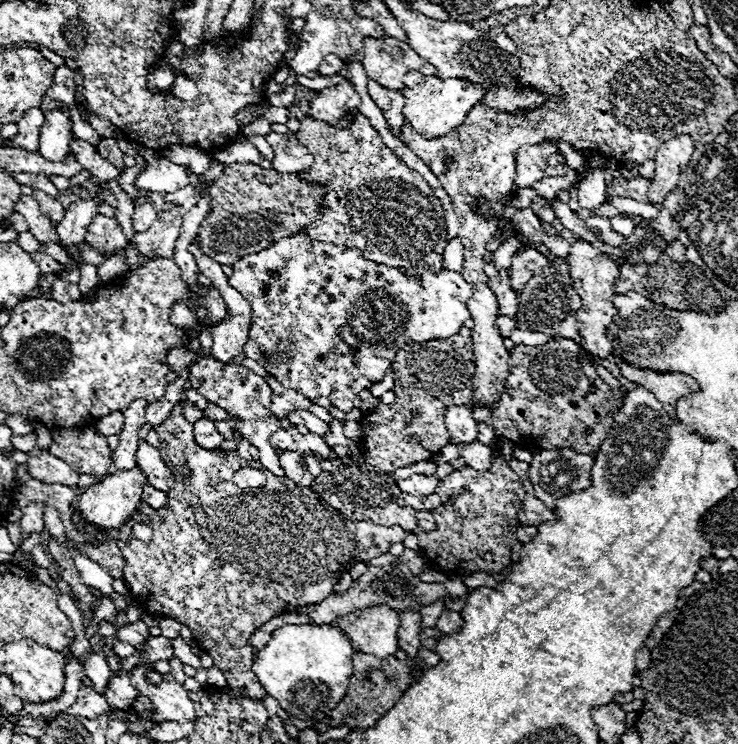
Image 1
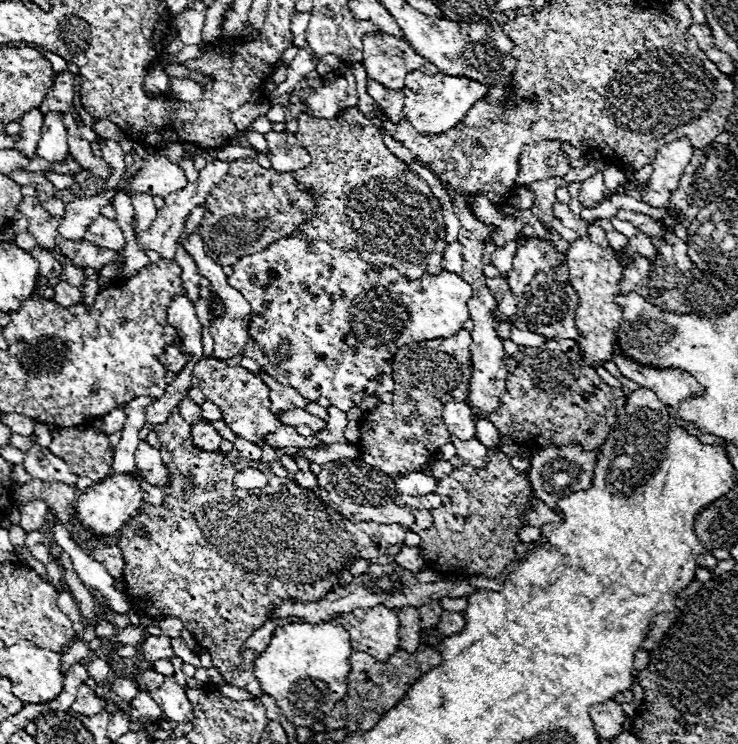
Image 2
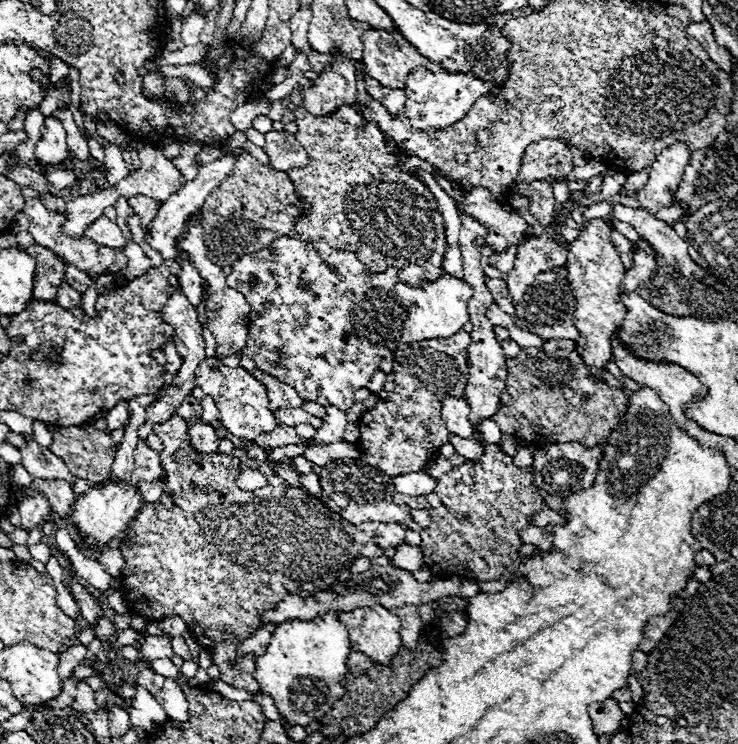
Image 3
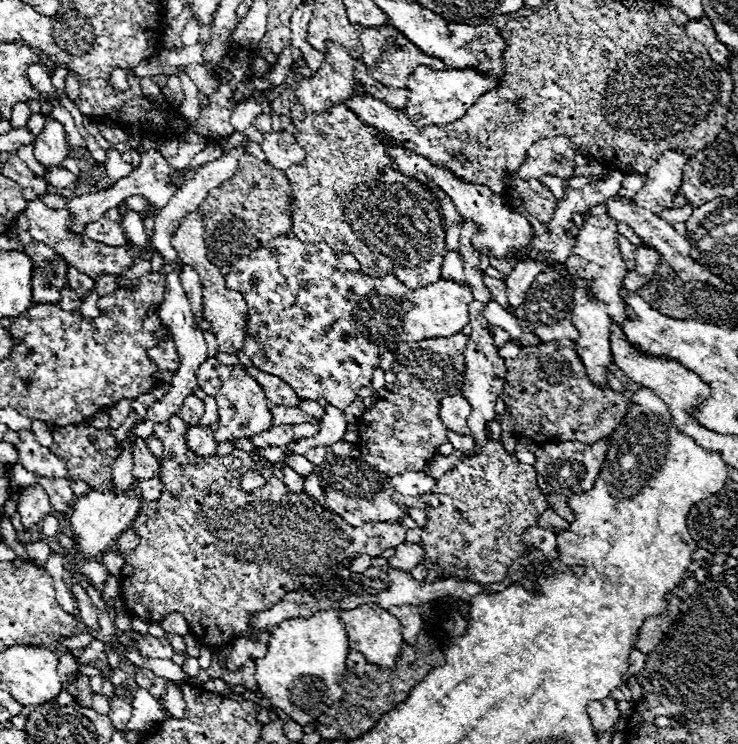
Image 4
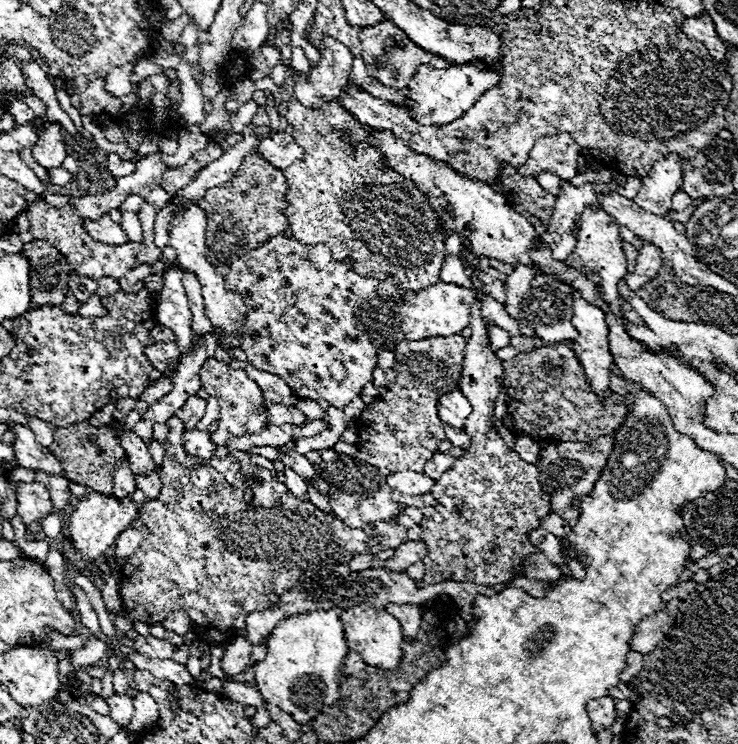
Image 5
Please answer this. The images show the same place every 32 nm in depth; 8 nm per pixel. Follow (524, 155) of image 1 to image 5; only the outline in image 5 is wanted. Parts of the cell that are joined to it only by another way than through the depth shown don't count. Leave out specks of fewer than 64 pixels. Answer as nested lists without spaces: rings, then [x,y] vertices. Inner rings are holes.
[[[566,132],[550,138],[540,138],[530,150],[526,164],[522,164],[518,172],[522,172],[522,176],[536,176],[542,170],[550,170],[560,178],[572,180],[578,176],[580,154],[582,146],[576,144],[574,138]]]

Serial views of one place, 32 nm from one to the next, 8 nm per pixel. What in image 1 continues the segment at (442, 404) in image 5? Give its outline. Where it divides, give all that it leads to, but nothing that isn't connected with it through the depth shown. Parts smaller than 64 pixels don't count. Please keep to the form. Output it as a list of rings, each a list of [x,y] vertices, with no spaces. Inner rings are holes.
[[[448,406],[444,414],[444,424],[450,432],[452,442],[472,442],[478,436],[476,420],[468,406]]]

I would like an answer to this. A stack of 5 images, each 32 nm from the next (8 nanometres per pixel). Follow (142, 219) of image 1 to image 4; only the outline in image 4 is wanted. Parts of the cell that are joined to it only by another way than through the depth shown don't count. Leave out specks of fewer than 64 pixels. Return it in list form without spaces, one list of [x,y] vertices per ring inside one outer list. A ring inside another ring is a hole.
[[[132,196],[125,200],[125,206],[128,210],[137,212],[138,214],[142,214],[146,211],[146,204],[148,204],[148,200],[146,200],[143,196]]]

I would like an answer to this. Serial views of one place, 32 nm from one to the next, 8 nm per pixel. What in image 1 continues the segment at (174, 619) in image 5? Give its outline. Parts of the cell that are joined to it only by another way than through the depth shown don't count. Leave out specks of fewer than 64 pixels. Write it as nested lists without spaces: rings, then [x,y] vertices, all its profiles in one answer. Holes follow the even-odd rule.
[[[164,618],[164,620],[160,620],[160,630],[162,630],[162,636],[166,636],[166,638],[178,638],[180,636],[180,628],[182,628],[182,624],[178,622],[178,620],[174,620],[174,618]]]

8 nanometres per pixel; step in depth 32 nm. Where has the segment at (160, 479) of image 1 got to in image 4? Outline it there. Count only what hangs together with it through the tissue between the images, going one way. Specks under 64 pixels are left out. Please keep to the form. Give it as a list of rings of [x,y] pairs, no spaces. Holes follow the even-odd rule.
[[[134,436],[132,440],[132,462],[134,462],[134,478],[152,478],[156,474],[160,474],[160,462],[156,460],[156,456],[146,448],[146,442],[138,436]]]

